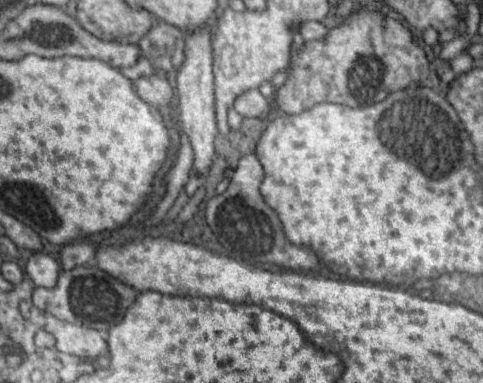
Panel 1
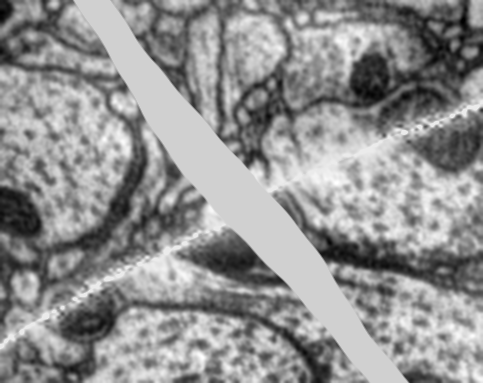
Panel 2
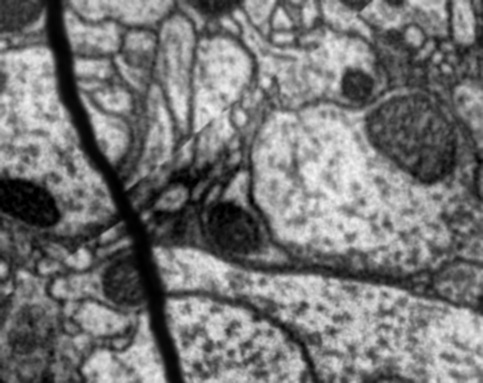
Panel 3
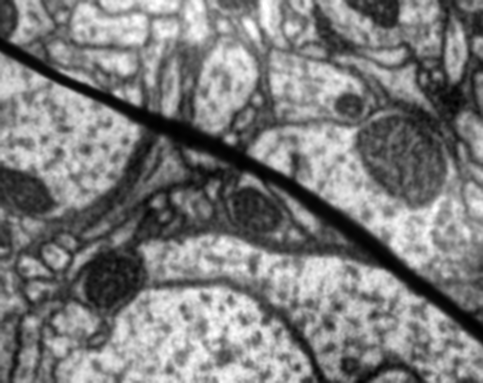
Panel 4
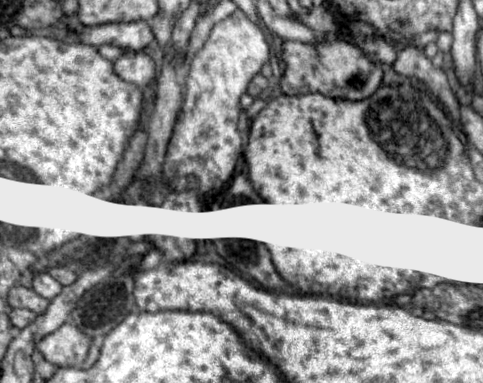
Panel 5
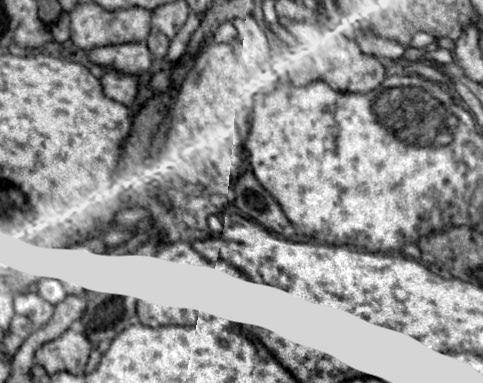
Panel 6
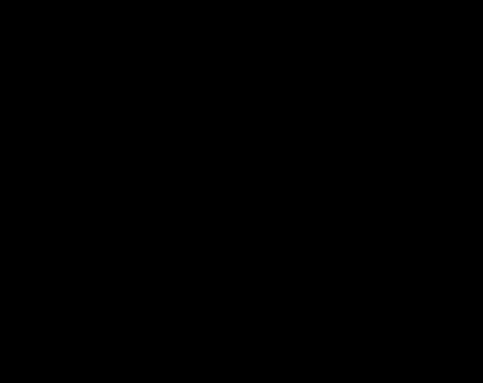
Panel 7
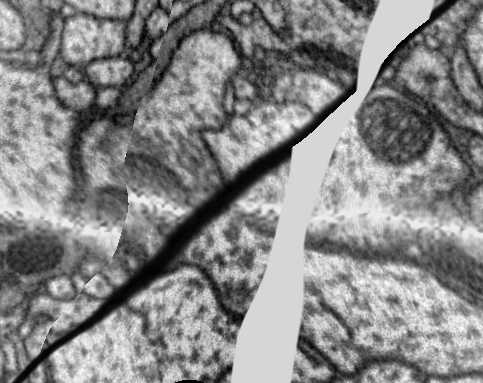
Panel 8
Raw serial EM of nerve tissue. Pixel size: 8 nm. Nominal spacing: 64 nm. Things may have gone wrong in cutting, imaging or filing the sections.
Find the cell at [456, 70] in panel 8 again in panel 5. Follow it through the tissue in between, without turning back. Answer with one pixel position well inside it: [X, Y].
[466, 23]

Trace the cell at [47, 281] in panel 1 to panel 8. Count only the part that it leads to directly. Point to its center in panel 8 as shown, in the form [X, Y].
[60, 288]

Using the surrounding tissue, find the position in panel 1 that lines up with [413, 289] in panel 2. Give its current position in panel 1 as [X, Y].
[393, 303]

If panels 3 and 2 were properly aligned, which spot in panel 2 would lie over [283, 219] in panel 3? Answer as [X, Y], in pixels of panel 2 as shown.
[311, 207]

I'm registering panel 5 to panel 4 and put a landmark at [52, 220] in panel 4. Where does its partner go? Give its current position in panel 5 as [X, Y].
[41, 253]

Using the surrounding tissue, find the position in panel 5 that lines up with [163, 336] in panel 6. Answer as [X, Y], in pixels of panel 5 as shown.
[163, 324]

